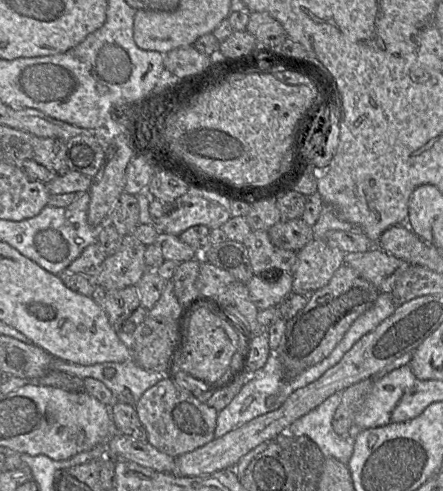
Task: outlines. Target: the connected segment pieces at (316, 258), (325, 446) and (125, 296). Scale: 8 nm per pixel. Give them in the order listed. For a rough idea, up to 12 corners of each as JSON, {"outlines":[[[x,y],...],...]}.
{"outlines":[[[325,239],[297,251],[292,291],[326,286],[345,253]],[[341,392],[297,419],[287,429],[306,436],[322,454],[347,466],[354,438],[332,428]],[[95,284],[91,298],[112,327],[141,306],[137,287]]]}

